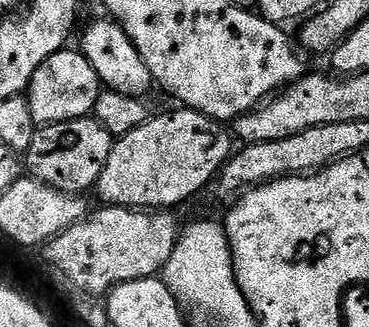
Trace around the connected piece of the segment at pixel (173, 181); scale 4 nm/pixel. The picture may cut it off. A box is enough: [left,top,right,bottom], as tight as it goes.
[94,108,234,212]

